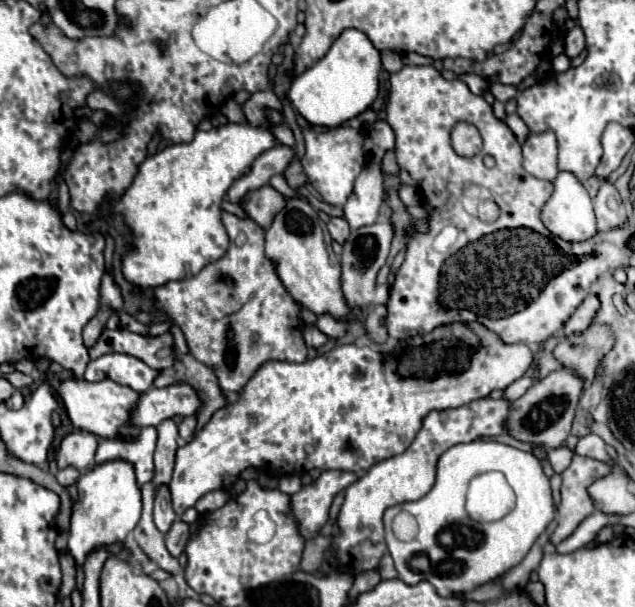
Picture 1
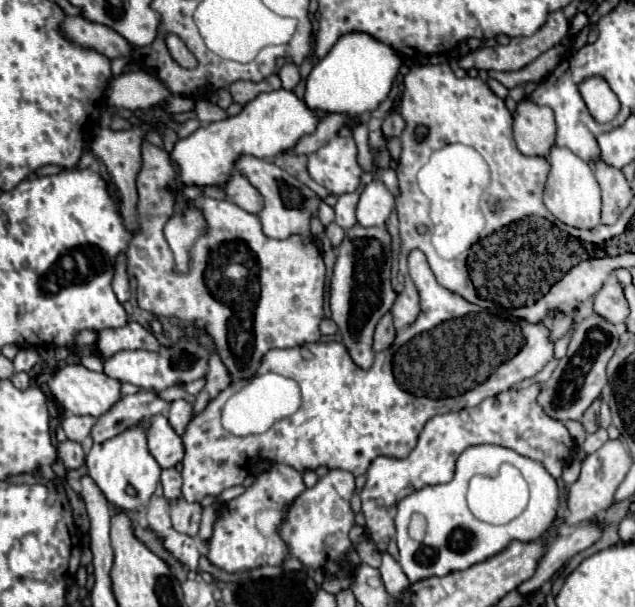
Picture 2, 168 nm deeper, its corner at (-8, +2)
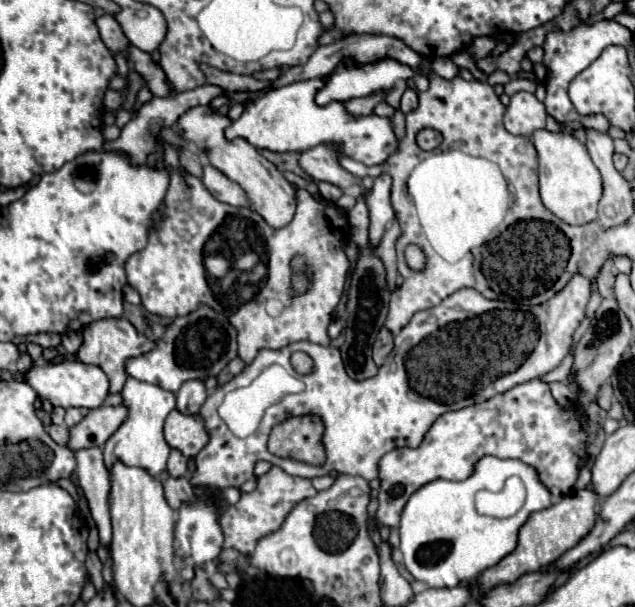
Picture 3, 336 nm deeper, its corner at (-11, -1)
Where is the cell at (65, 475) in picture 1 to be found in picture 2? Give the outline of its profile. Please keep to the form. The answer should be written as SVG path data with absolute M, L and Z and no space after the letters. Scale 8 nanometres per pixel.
M65 440L65 442L61 442L57 446L57 452L59 452L59 458L63 460L67 470L77 470L77 468L81 468L85 464L85 452L77 442Z

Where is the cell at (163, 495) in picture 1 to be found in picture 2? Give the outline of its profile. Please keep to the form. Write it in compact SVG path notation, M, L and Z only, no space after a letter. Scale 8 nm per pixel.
M169 468L161 472L161 484L167 502L175 502L181 498L181 474L177 468Z

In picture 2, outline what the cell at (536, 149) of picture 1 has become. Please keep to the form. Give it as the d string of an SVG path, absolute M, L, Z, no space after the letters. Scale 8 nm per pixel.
M525 98L517 104L517 114L513 120L513 138L521 154L547 158L549 148L555 146L557 134L553 112L547 106L537 106Z

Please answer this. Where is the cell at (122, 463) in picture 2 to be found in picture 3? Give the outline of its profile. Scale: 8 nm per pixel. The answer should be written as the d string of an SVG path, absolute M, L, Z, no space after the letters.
M128 377L122 389L122 405L126 407L128 417L104 445L106 467L110 469L116 461L122 461L126 465L144 467L150 475L158 475L166 467L166 459L170 453L168 443L164 443L162 427L164 427L166 415L176 407L176 395L152 383L144 383Z

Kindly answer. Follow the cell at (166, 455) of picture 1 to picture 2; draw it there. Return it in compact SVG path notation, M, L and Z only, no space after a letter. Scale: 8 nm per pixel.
M175 400L169 408L169 414L167 414L167 420L169 424L173 424L173 430L183 436L189 420L193 418L193 412L191 412L191 404L185 402L185 400Z

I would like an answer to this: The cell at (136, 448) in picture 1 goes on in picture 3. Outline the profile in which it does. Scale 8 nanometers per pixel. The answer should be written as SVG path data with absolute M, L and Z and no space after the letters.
M174 409L166 417L164 437L166 437L170 447L180 449L186 457L198 455L198 451L210 439L210 435L204 427L204 419L198 413L196 415L186 415L186 413L180 413L178 409Z

